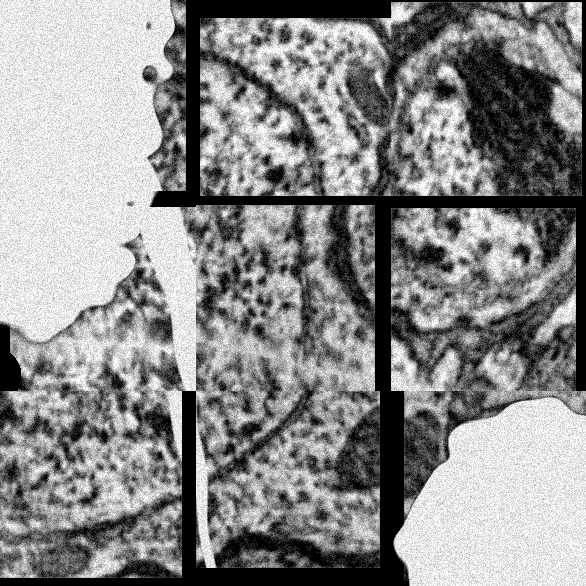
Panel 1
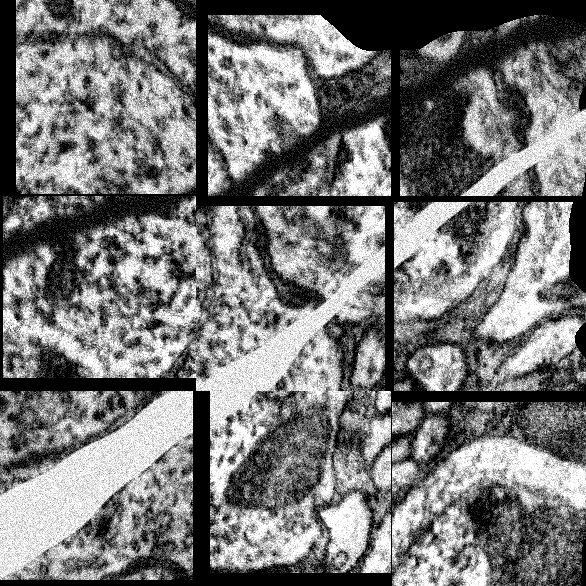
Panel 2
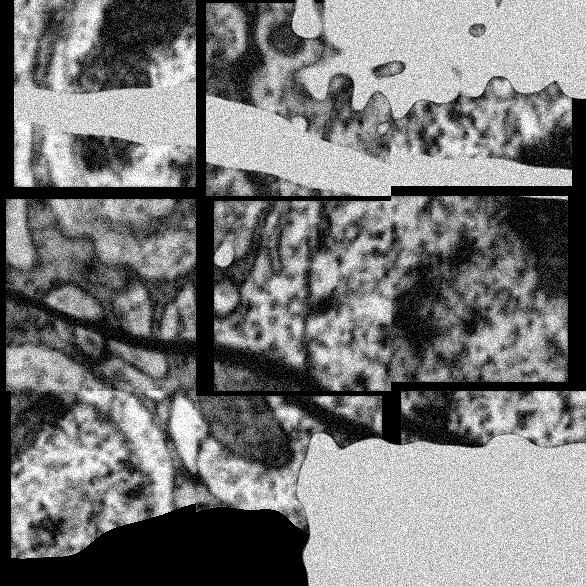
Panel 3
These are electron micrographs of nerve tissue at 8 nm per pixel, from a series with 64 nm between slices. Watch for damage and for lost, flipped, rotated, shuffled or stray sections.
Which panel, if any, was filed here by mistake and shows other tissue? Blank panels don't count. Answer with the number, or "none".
none

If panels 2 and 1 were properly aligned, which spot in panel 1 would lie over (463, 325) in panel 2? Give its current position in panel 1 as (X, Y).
(544, 307)

